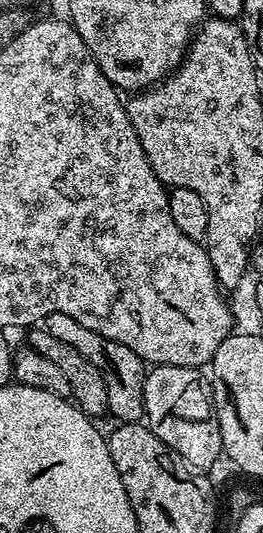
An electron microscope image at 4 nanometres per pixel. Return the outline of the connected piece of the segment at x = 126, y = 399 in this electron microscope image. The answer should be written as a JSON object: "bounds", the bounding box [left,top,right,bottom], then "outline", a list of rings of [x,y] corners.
{"bounds":[42,313,146,423],"outline":[[[52,313],[45,317],[42,328],[54,335],[62,343],[70,343],[78,355],[86,355],[98,371],[102,371],[102,379],[106,383],[108,396],[108,413],[116,416],[120,423],[140,423],[145,420],[144,415],[144,378],[146,376],[146,362],[130,347],[122,347],[122,343],[114,343],[114,339],[106,339],[106,335],[98,335],[98,331],[90,331],[90,327],[82,327],[78,319],[70,319],[70,315]]]}

